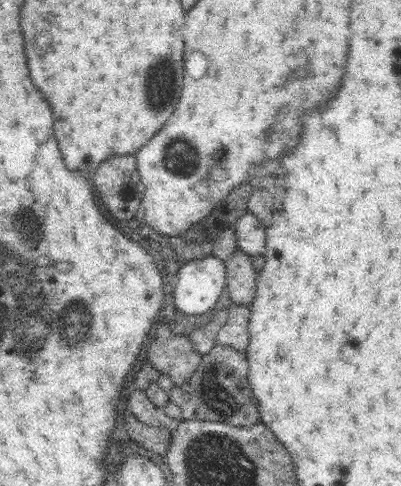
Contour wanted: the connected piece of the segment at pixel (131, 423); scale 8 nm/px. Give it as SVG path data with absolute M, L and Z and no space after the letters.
M129 410L125 412L125 430L127 430L127 436L131 438L131 442L139 444L141 448L153 452L153 454L159 454L161 460L165 458L167 450L169 450L169 444L171 444L171 430L165 430L163 426L147 426L143 422L139 422Z

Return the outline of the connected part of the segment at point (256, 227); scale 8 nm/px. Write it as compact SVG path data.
M251 212L243 214L237 224L233 226L237 248L243 254L253 256L263 256L265 252L265 226L261 226Z

